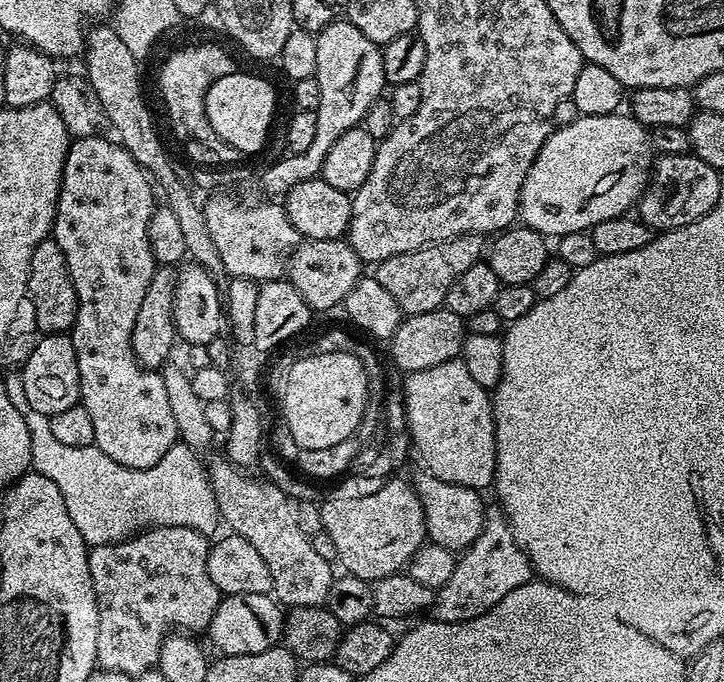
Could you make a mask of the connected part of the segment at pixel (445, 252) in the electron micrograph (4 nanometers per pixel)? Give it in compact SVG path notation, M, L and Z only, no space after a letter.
M467 232L438 244L426 244L424 247L407 252L394 254L375 265L374 275L378 282L398 302L401 313L413 316L426 314L426 310L444 307L450 286L470 270L470 266L481 263L486 252L486 240L479 232Z

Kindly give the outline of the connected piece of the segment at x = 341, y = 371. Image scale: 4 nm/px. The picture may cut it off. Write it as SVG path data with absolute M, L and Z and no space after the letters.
M332 353L332 354L314 354L312 357L300 356L288 368L288 377L284 380L284 424L288 427L288 432L292 435L292 440L296 443L297 449L306 450L326 450L326 446L338 446L342 438L350 438L356 435L356 430L363 420L363 412L366 410L368 400L367 374L362 366L362 362L353 354Z

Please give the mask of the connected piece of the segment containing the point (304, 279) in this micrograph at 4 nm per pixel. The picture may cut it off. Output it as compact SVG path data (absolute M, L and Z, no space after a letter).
M347 239L310 240L301 243L292 253L286 269L287 279L302 294L302 298L312 307L313 313L339 309L350 290L358 283L362 275L362 262Z

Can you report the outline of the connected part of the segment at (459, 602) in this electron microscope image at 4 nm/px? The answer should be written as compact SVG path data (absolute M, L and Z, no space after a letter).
M492 526L484 528L480 532L478 539L480 544L474 544L476 548L470 546L472 552L461 553L464 564L456 561L453 570L456 576L450 576L447 584L448 588L437 588L435 594L440 600L434 598L430 609L431 619L435 620L440 616L438 622L458 622L462 620L473 620L480 617L486 610L492 609L495 605L506 598L506 552L500 552L498 548L498 538L492 538Z

